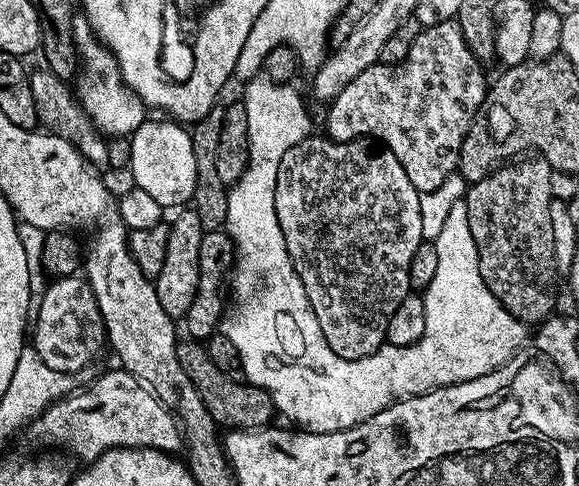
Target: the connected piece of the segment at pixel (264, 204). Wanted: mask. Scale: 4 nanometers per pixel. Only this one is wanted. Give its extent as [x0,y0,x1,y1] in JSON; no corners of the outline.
[221,75,529,433]

